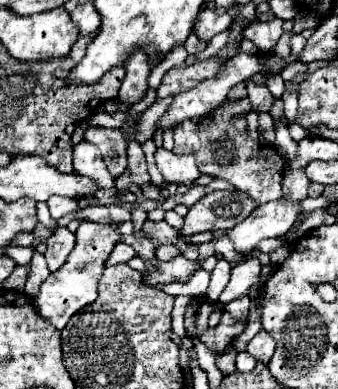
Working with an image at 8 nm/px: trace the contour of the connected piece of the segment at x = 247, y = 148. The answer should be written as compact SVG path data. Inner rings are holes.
M248 98L226 100L220 108L208 114L208 130L198 130L200 118L186 118L174 130L174 154L194 154L200 174L222 178L234 188L252 196L258 204L282 198L282 178L286 160L270 144L256 142L248 136L248 124L244 114L252 110Z

